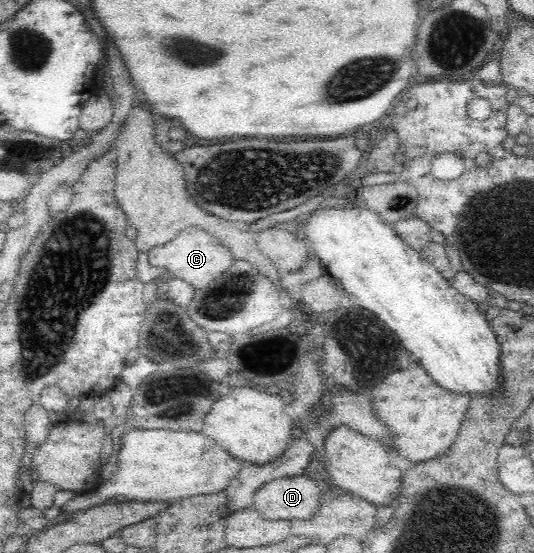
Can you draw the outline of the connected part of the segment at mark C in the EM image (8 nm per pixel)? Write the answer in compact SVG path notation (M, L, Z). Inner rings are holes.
M196 226L186 227L168 243L152 247L147 251L147 256L150 265L162 270L166 278L184 280L196 290L204 289L218 280L235 261L232 252L218 238Z

